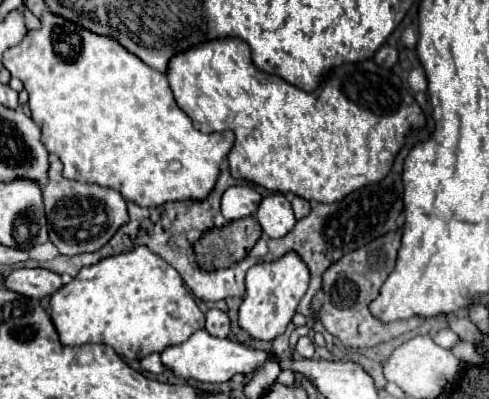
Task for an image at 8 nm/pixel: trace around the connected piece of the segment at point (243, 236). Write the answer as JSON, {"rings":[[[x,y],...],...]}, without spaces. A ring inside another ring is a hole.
{"rings":[[[255,217],[229,221],[223,227],[205,231],[193,243],[193,257],[203,271],[225,269],[235,261],[249,255],[251,247],[259,241],[261,227]]]}

